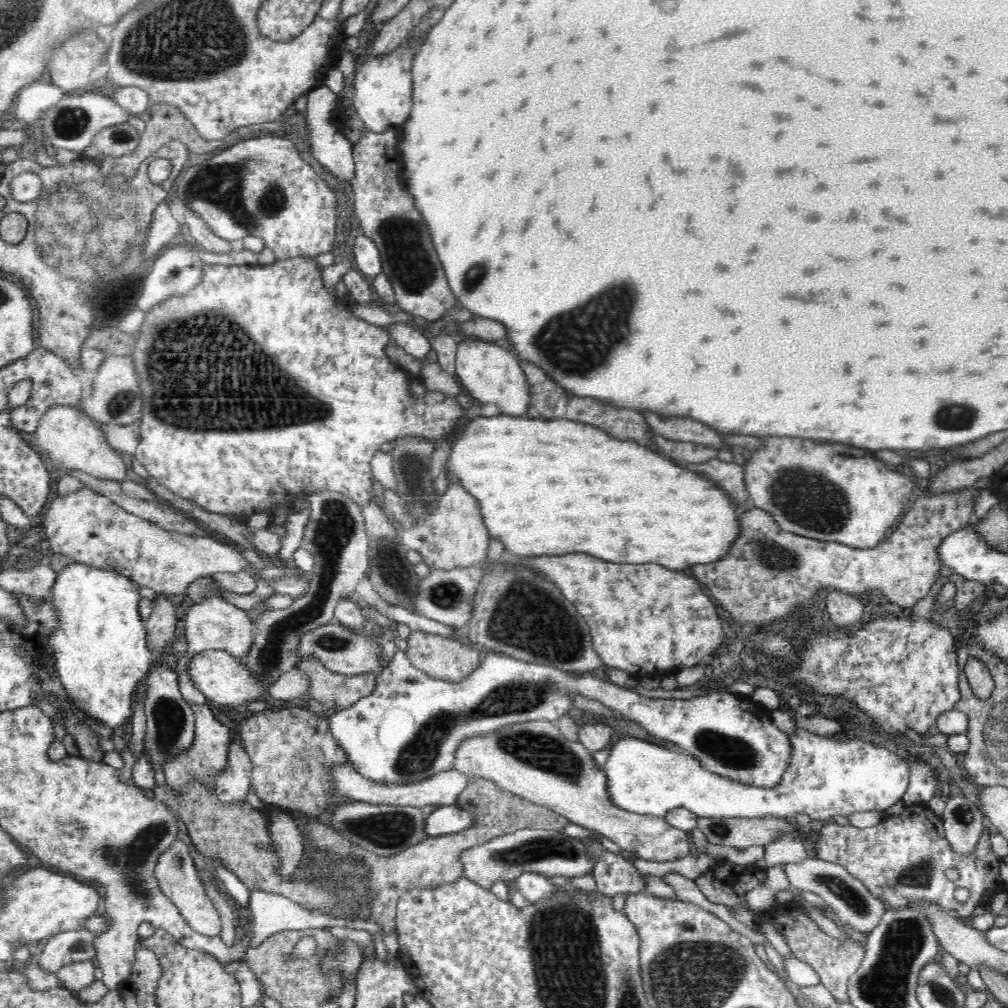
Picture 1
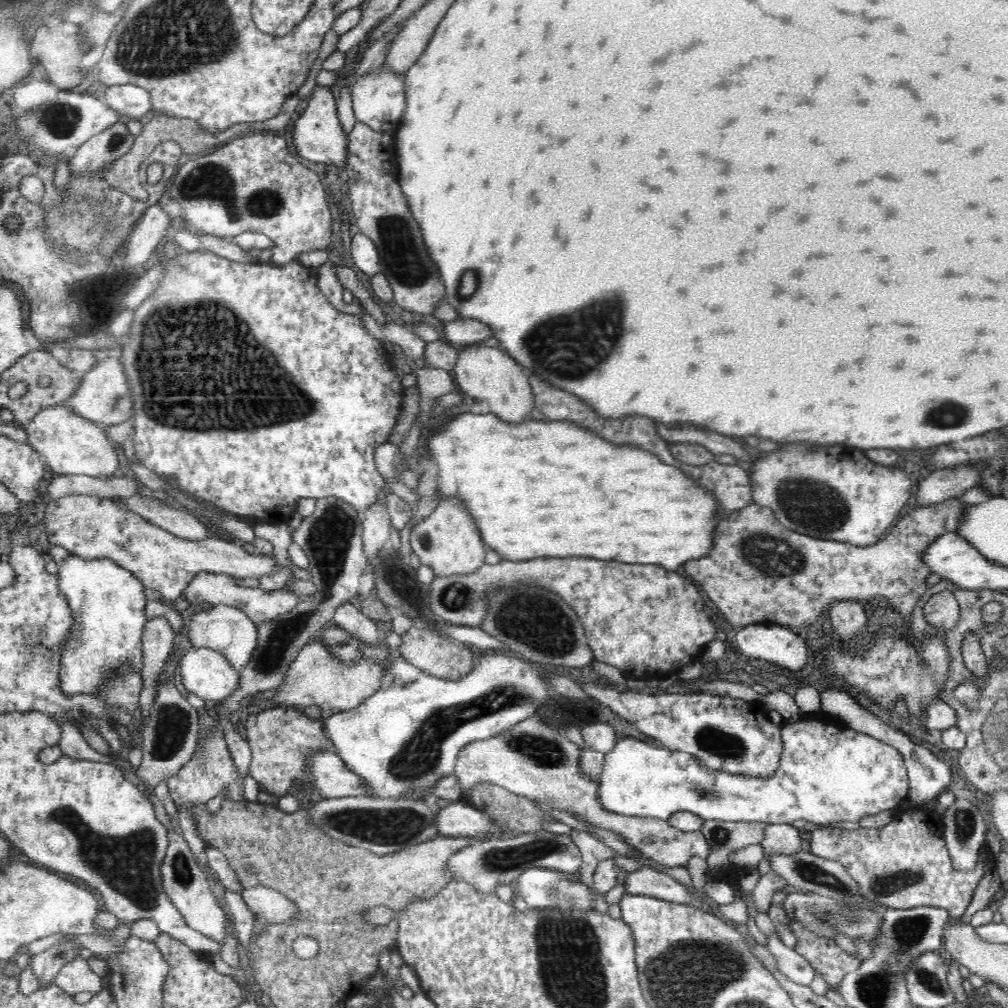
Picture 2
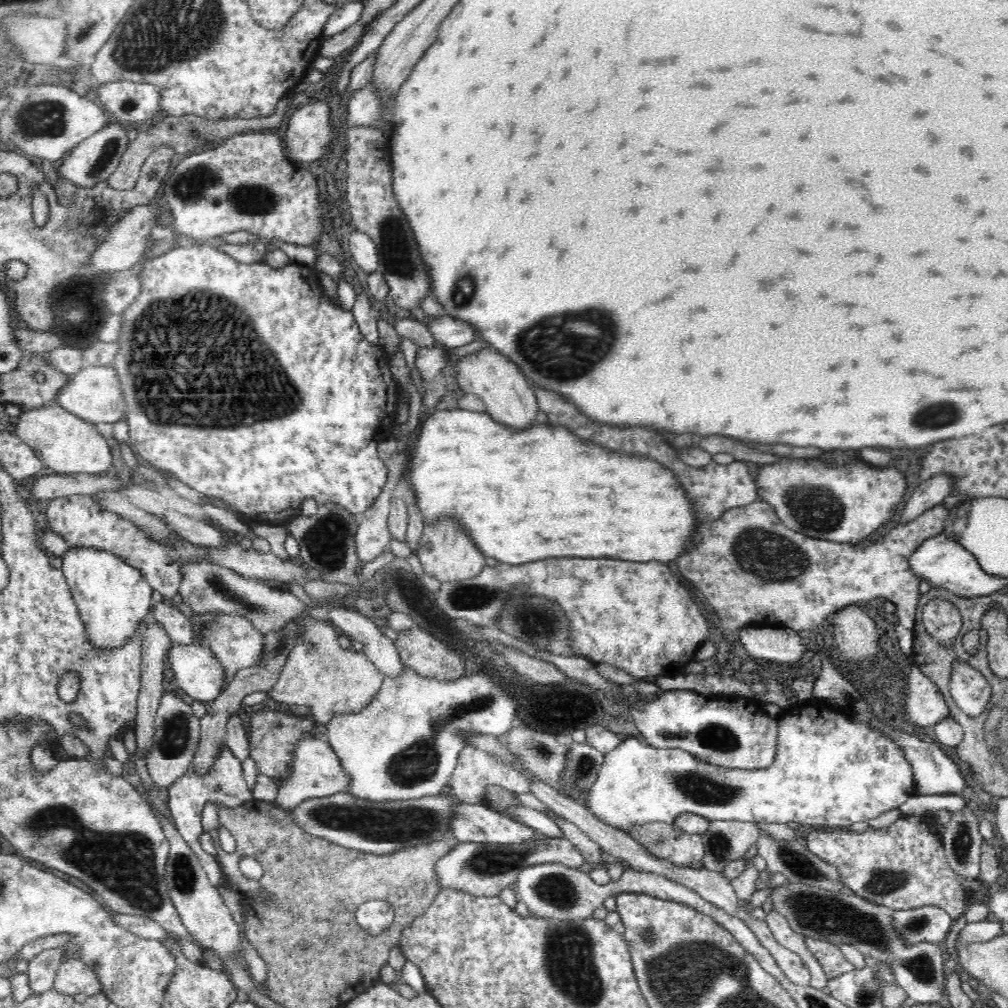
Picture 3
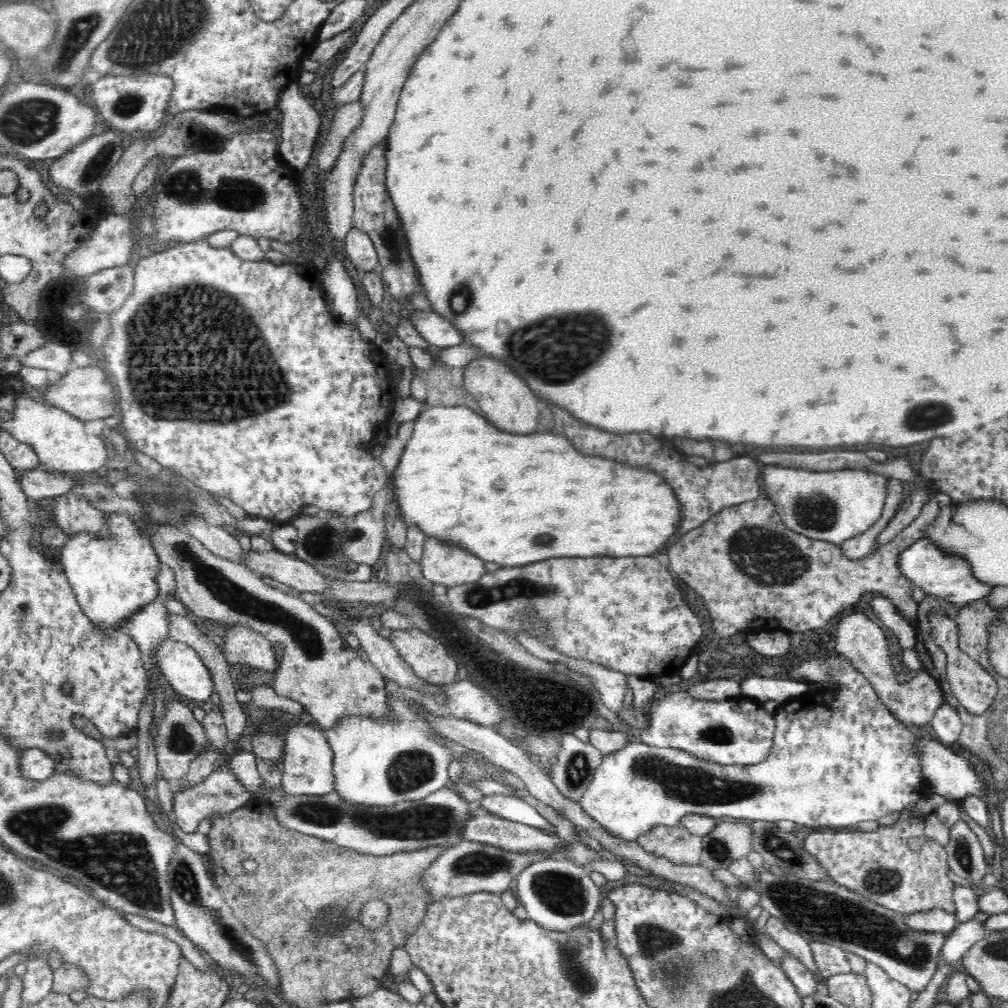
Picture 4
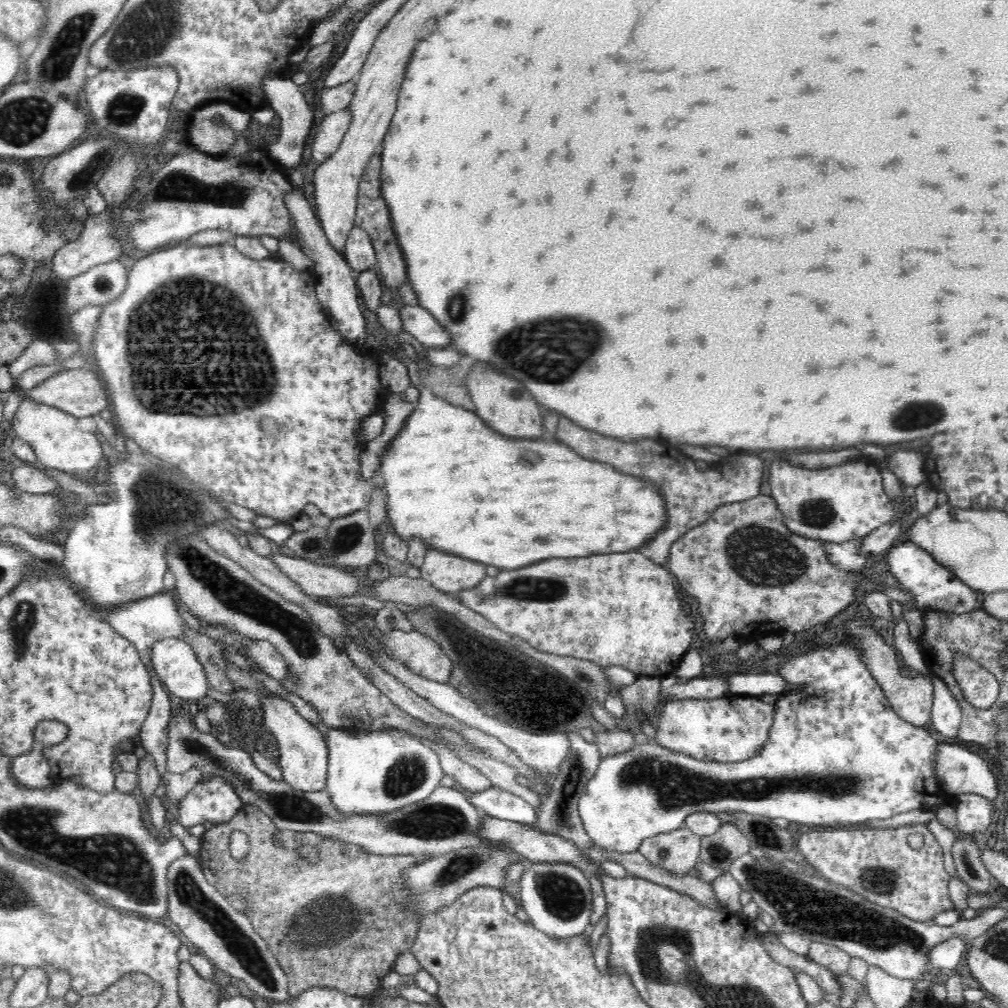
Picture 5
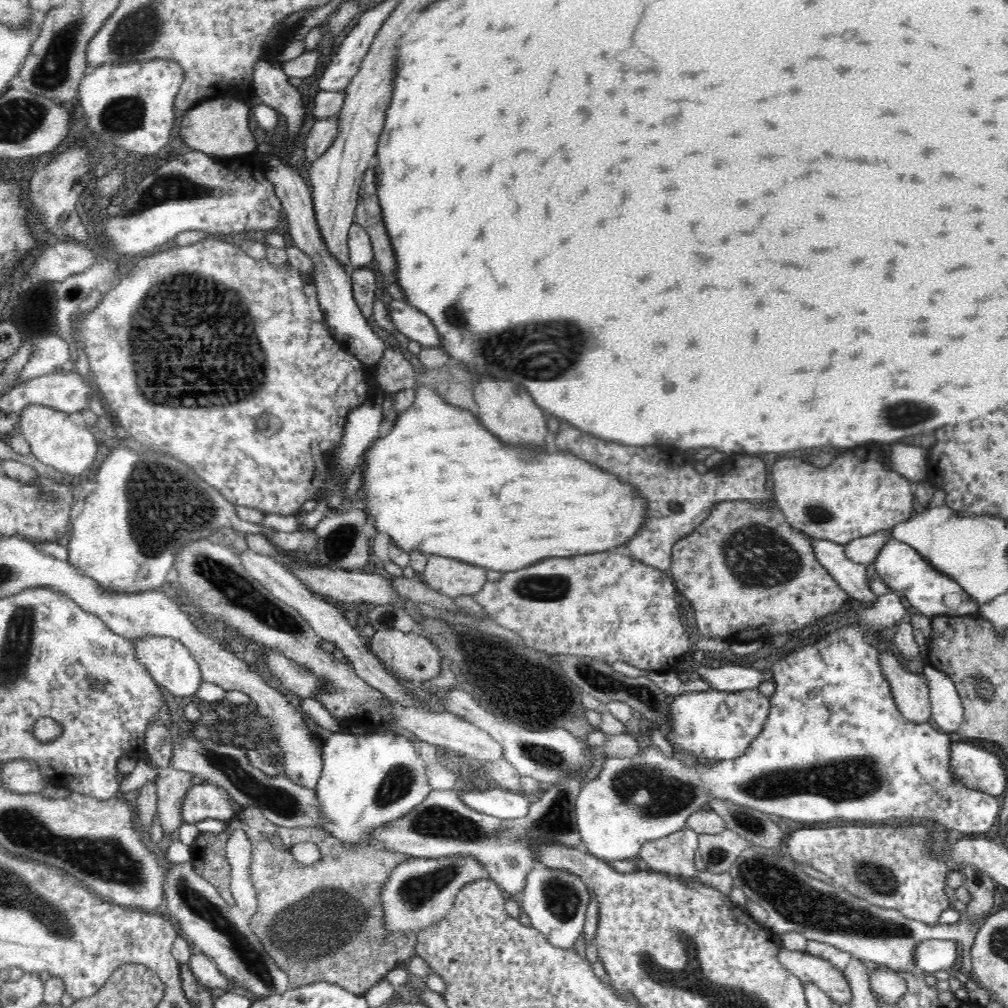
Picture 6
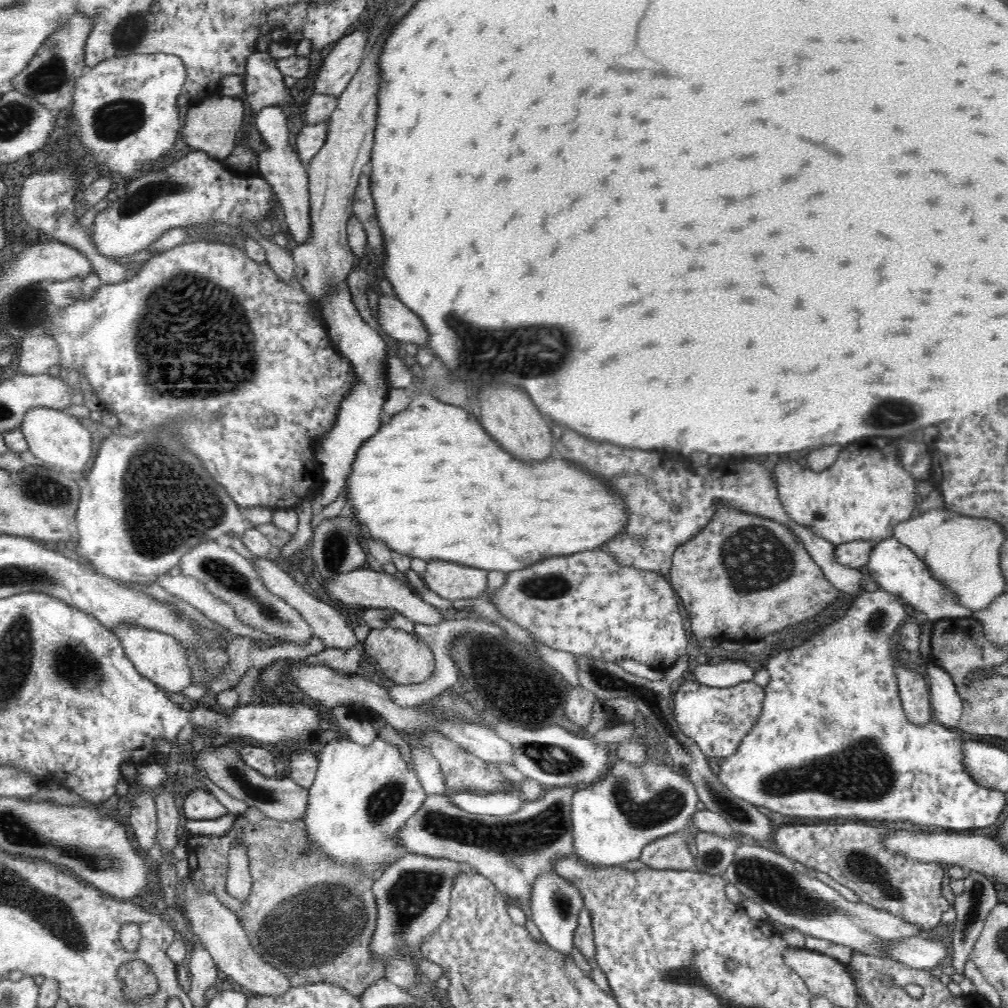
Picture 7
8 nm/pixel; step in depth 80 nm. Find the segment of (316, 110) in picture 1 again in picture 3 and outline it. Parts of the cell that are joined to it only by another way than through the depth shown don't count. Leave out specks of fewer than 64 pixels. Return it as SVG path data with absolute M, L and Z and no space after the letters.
M324 101L294 107L284 136L285 153L306 165L332 152L330 107Z

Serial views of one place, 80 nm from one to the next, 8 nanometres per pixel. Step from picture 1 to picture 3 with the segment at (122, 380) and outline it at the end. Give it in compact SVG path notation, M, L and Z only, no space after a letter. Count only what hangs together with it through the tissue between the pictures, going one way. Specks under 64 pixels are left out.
M112 362L104 366L89 364L84 366L71 375L69 381L58 391L57 396L56 403L60 404L62 408L92 424L114 424L124 419L128 410Z

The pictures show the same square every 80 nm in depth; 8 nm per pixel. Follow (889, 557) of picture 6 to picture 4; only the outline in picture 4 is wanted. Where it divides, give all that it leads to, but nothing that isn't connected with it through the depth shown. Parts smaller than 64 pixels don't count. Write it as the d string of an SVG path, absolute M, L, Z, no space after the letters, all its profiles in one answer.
M926 538L914 542L914 545L908 546L898 555L898 570L905 576L916 588L920 588L926 596L946 600L956 606L967 606L970 602L981 600L990 594L994 588L991 584L978 582L970 572L970 564L966 559L955 556L955 554L946 554L940 547L936 547L932 541Z

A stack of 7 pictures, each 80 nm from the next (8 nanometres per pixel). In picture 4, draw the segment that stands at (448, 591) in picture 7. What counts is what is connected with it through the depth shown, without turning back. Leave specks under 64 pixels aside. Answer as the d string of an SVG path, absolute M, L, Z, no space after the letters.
M430 537L425 540L420 563L424 581L443 584L447 588L477 582L487 572L481 558Z

